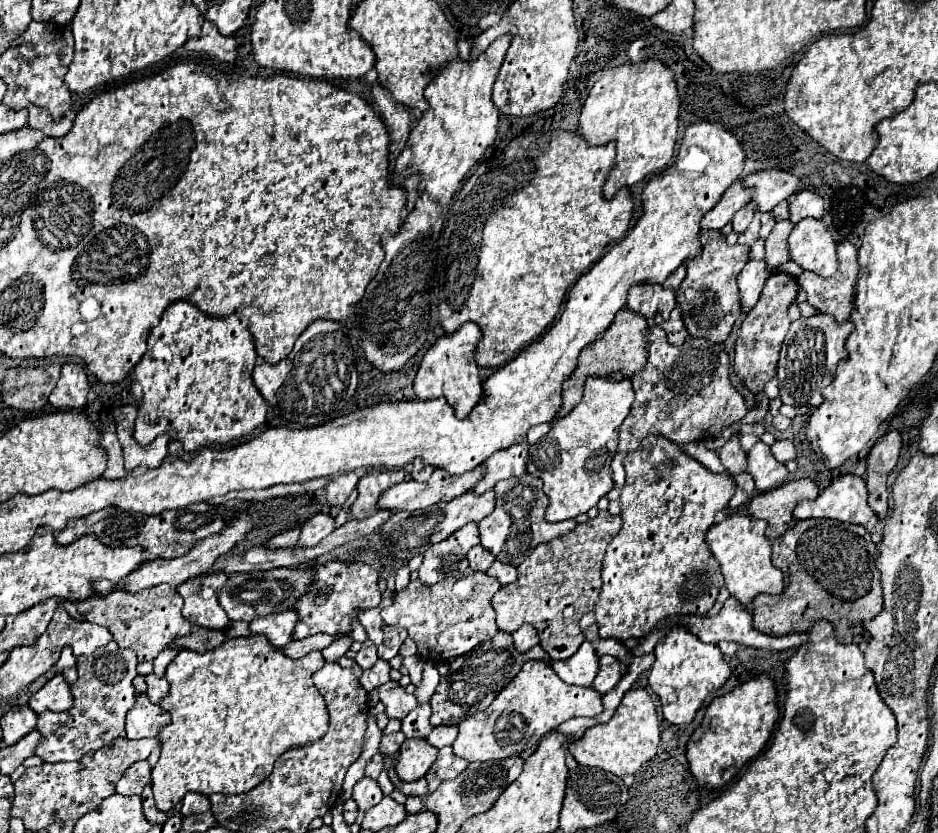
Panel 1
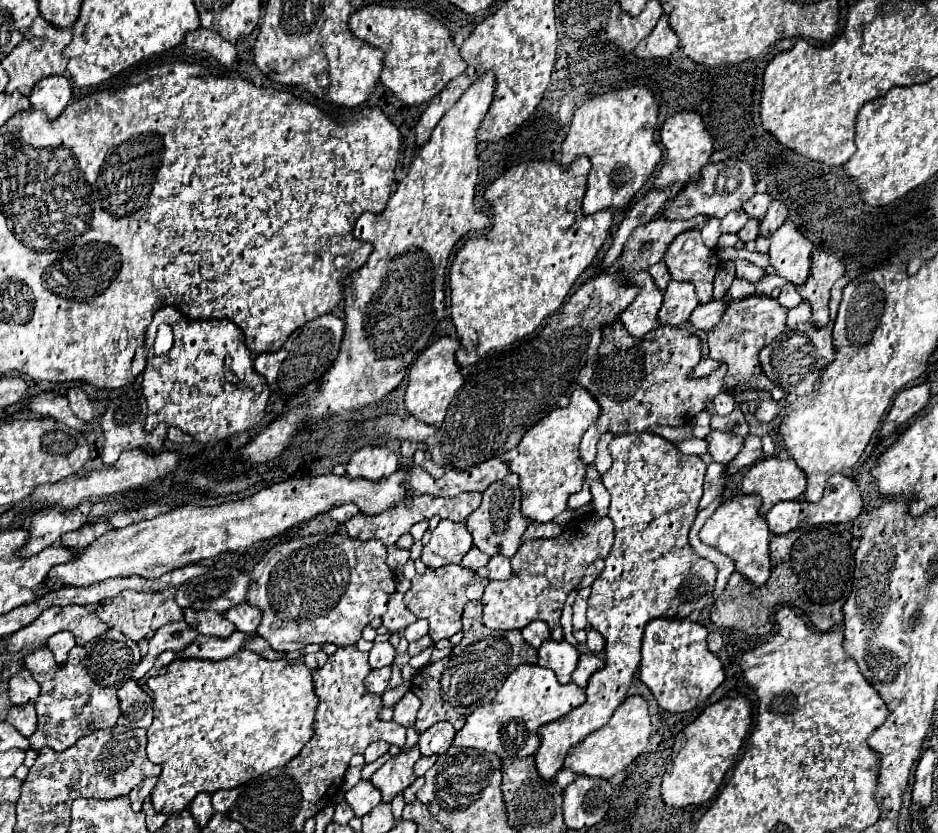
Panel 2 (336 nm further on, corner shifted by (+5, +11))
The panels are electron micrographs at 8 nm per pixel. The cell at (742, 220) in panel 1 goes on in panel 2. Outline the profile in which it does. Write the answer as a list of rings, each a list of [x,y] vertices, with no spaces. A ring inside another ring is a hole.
[[[744,209],[732,211],[732,213],[728,213],[728,217],[722,219],[720,229],[722,229],[722,233],[738,233],[738,231],[746,225],[748,219],[750,219],[750,217],[744,213]]]

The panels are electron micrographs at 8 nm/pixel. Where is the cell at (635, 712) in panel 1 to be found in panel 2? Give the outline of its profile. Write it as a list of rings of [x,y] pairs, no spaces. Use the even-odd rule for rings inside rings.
[[[642,695],[626,697],[626,701],[614,711],[612,719],[602,729],[588,735],[582,743],[578,743],[566,755],[564,767],[572,769],[574,773],[608,779],[614,773],[624,771],[648,747],[650,735],[652,735],[652,725],[650,725],[650,715],[648,715],[648,701]]]

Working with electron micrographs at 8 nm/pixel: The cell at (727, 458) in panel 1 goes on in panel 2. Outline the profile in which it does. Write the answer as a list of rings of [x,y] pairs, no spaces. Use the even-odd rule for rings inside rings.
[[[690,437],[690,439],[682,441],[682,443],[678,443],[676,447],[680,449],[680,453],[686,453],[686,455],[698,455],[698,457],[702,457],[702,455],[708,453],[706,439],[696,439],[696,437]]]

